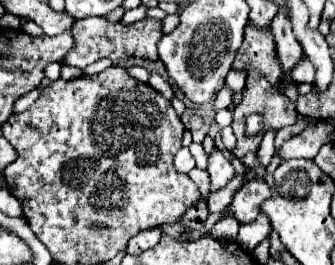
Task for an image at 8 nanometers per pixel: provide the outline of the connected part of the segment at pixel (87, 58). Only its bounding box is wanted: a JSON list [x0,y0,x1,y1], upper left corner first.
[63,18,163,68]

